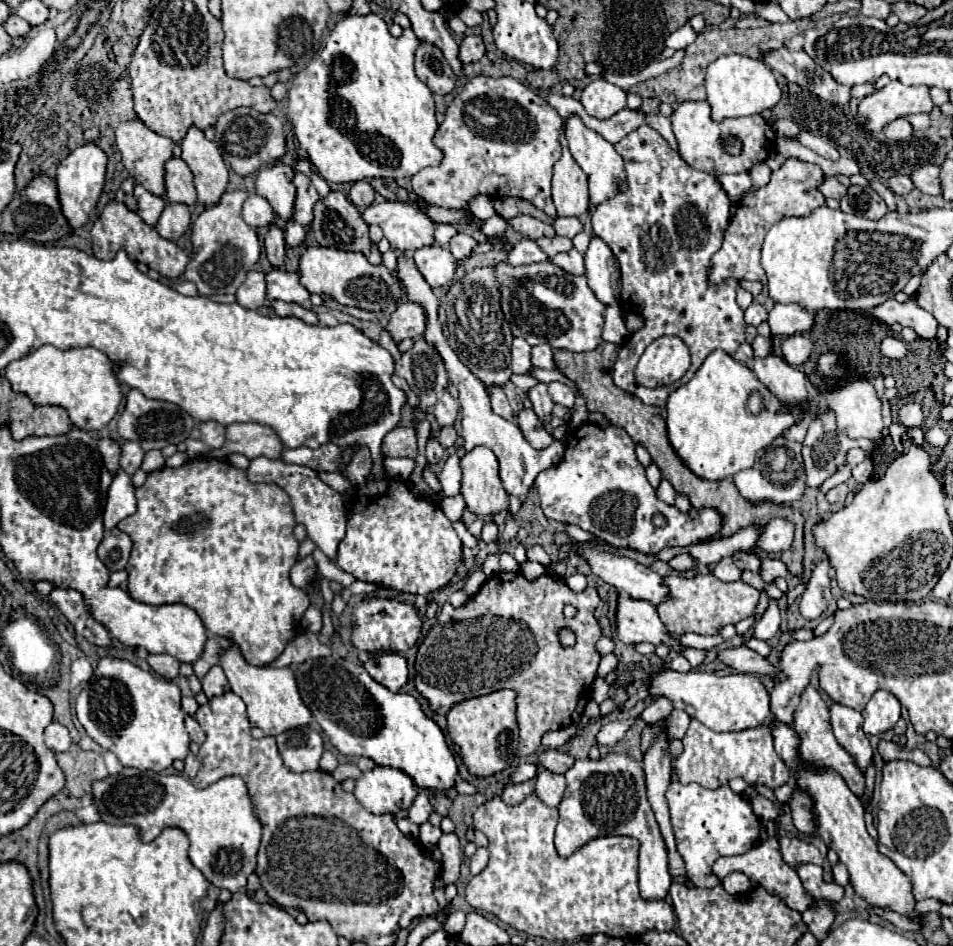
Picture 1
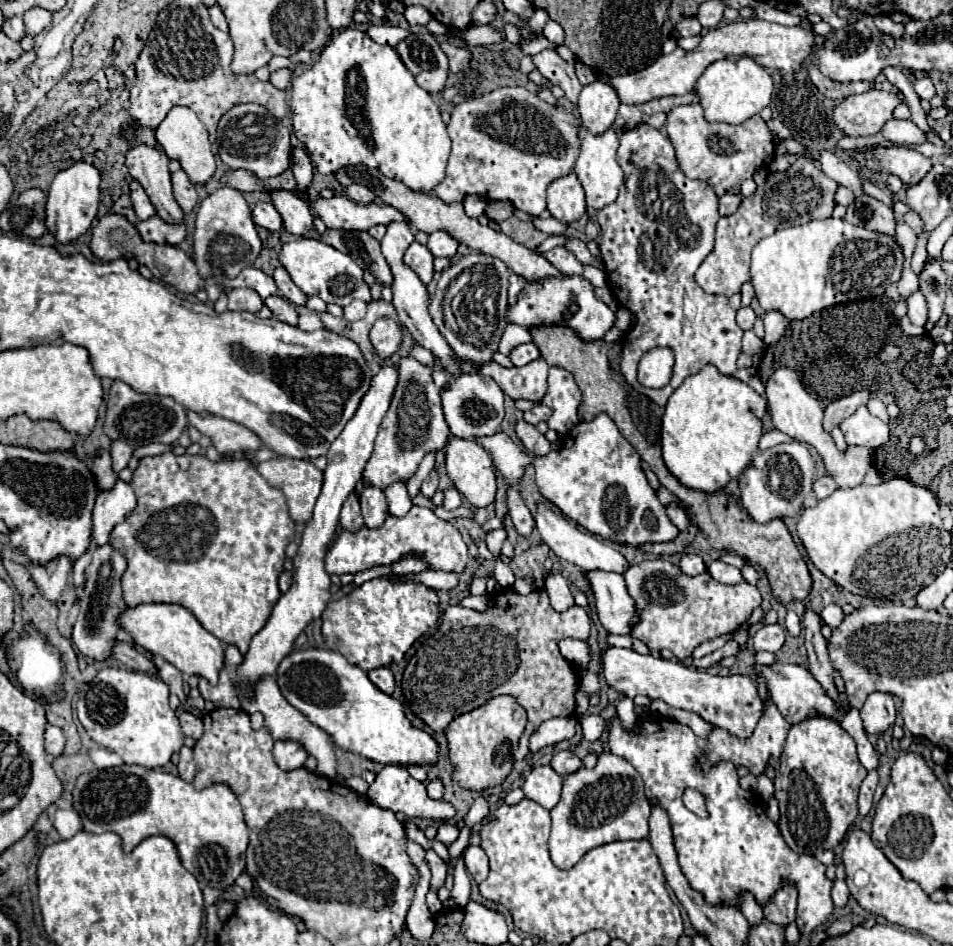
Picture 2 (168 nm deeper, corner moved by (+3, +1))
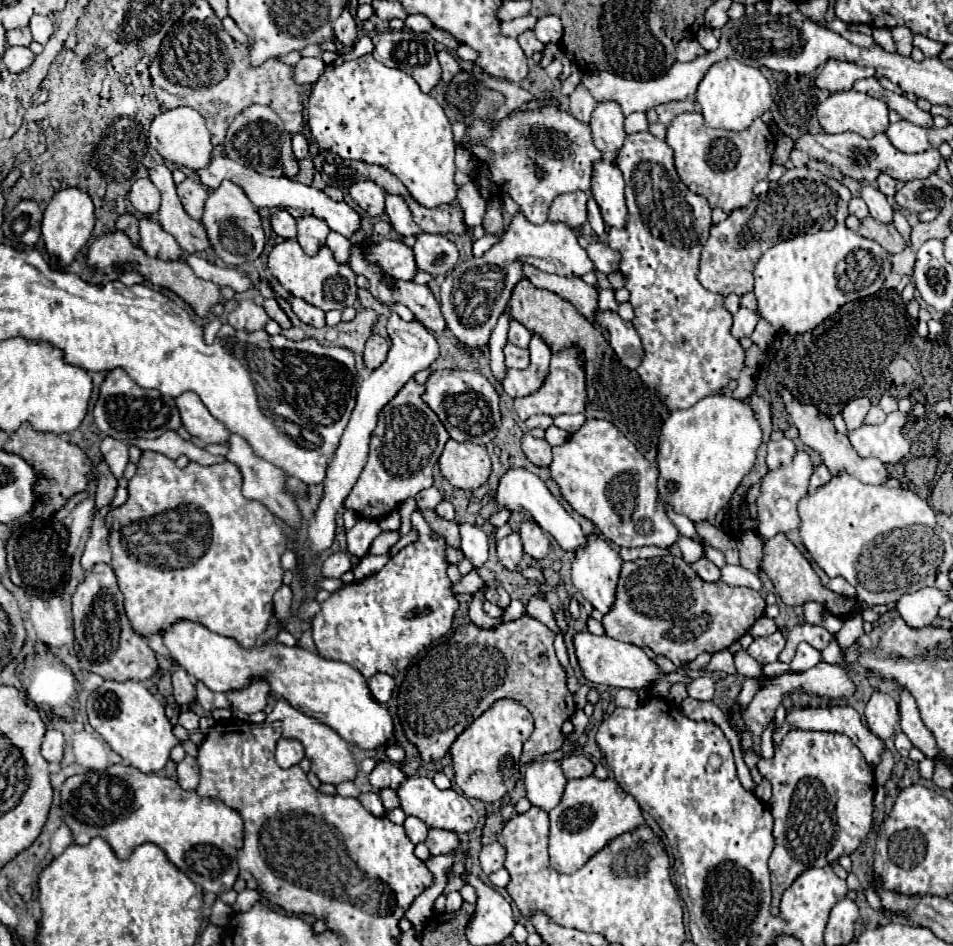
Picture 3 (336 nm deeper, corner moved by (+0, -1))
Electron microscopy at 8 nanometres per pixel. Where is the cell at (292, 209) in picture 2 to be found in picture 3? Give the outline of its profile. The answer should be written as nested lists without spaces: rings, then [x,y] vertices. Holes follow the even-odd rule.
[[[306,216],[306,218],[298,220],[298,236],[296,236],[296,240],[300,242],[300,246],[304,248],[304,252],[308,256],[318,254],[318,250],[326,244],[328,234],[330,234],[330,228],[320,218]]]

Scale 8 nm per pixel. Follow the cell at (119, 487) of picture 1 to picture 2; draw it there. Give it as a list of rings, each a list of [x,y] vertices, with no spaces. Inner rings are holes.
[[[117,480],[111,490],[103,490],[97,496],[95,508],[93,508],[93,540],[95,544],[103,546],[109,540],[109,532],[115,524],[123,522],[137,506],[133,488]]]

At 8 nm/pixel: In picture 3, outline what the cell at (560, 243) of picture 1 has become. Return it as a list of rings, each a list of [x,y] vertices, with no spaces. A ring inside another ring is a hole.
[[[602,242],[590,244],[588,246],[588,256],[594,262],[594,268],[604,272],[604,274],[610,274],[610,272],[618,270],[618,266],[620,266],[620,254],[616,250],[612,250],[610,246],[602,244]]]

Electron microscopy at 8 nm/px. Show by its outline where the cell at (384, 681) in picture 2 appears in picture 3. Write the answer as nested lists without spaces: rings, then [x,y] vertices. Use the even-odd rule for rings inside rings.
[[[376,674],[374,678],[368,680],[368,688],[370,688],[370,694],[376,702],[380,704],[386,704],[392,696],[392,690],[394,690],[394,680],[392,676],[388,674]]]

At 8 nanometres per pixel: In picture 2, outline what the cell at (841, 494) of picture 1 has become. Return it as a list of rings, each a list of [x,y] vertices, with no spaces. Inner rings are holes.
[[[823,476],[823,478],[815,480],[815,484],[813,484],[813,492],[817,494],[817,498],[819,498],[819,500],[827,498],[827,496],[829,496],[829,494],[833,494],[837,488],[839,488],[839,486],[833,482],[833,478],[831,478],[831,476]]]

